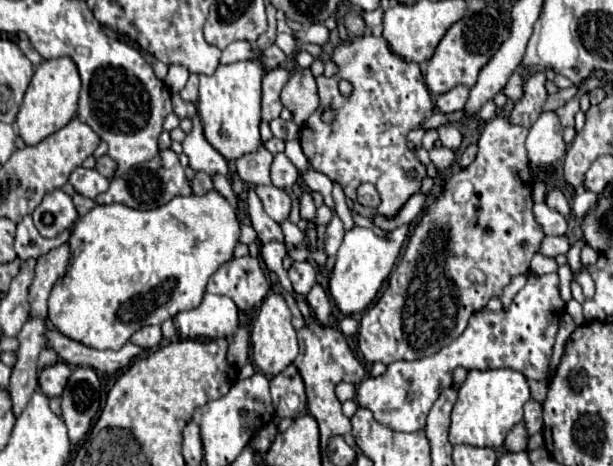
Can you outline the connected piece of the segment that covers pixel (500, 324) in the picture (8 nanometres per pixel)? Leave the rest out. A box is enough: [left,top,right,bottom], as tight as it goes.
[358,275,566,431]

